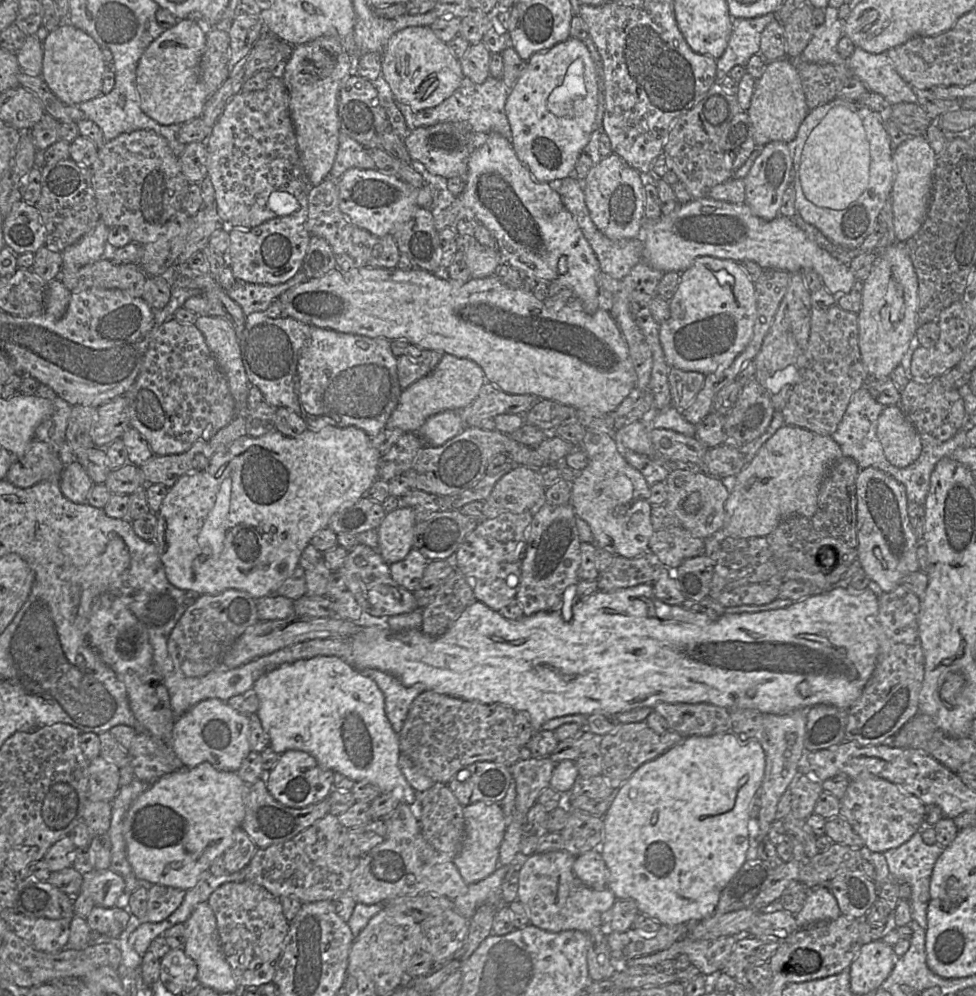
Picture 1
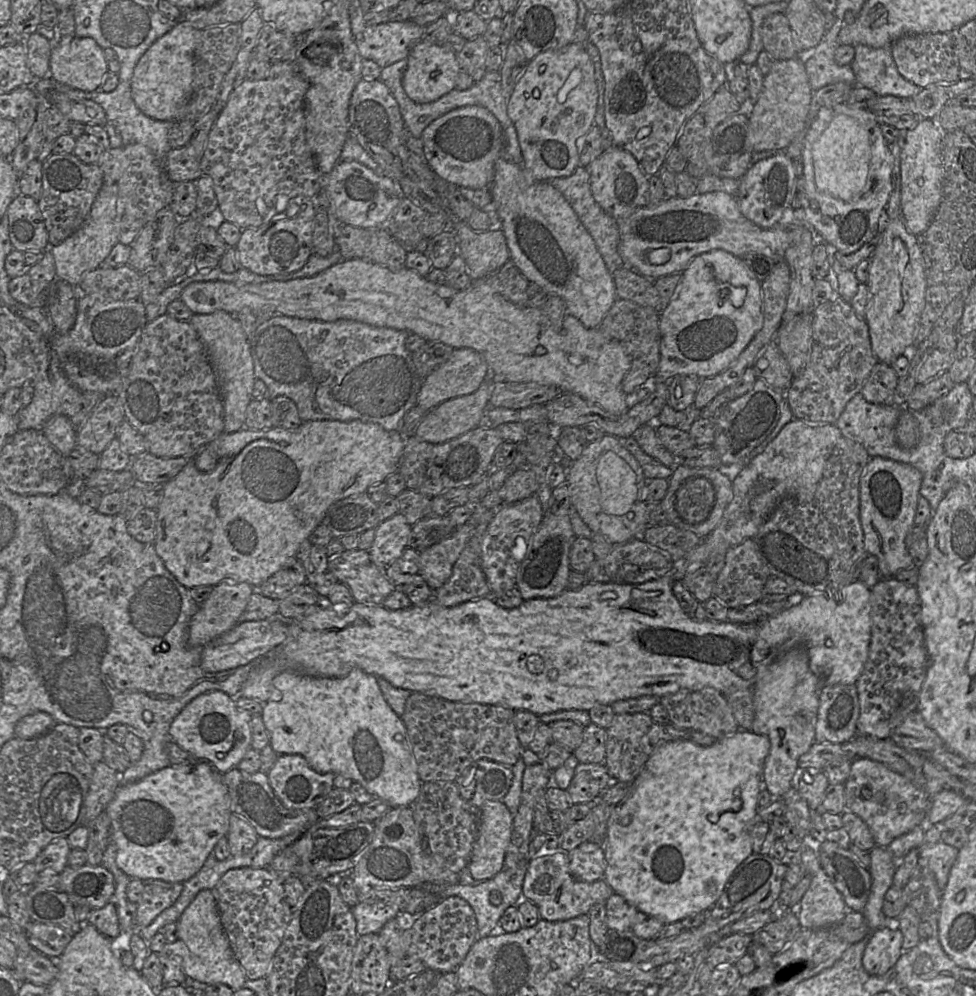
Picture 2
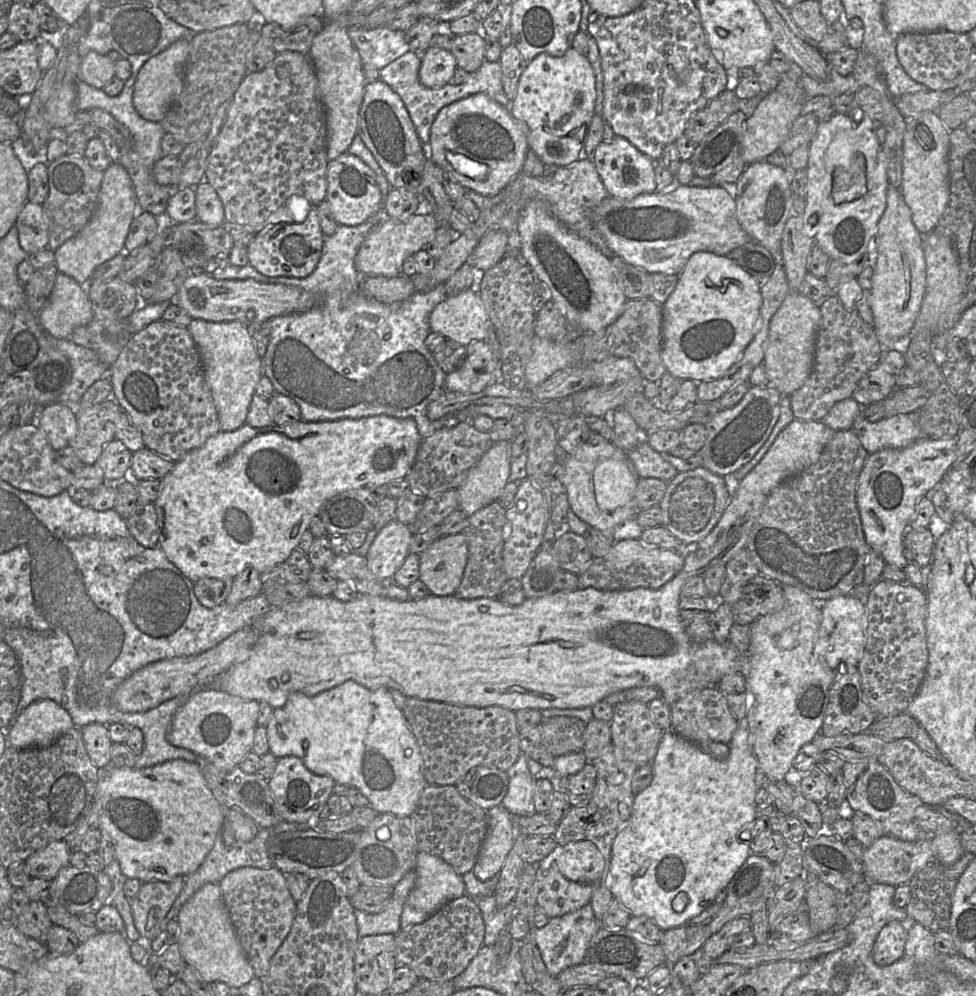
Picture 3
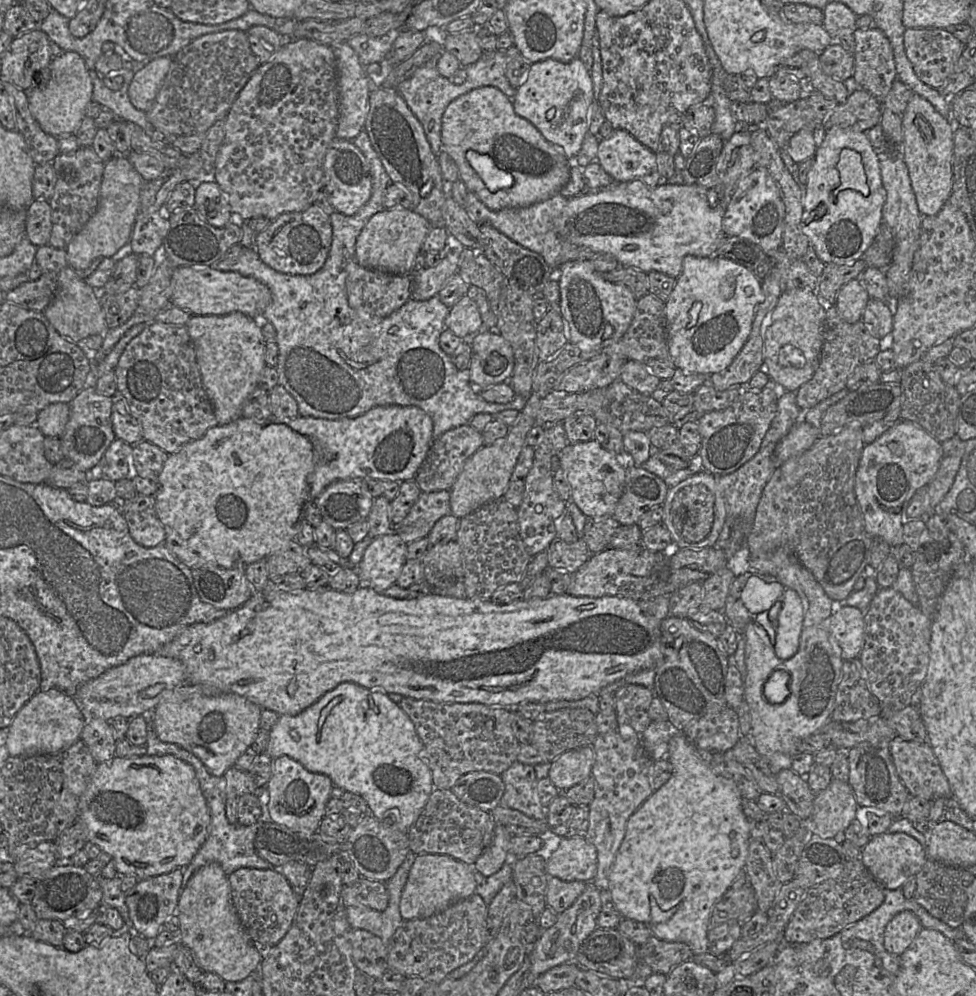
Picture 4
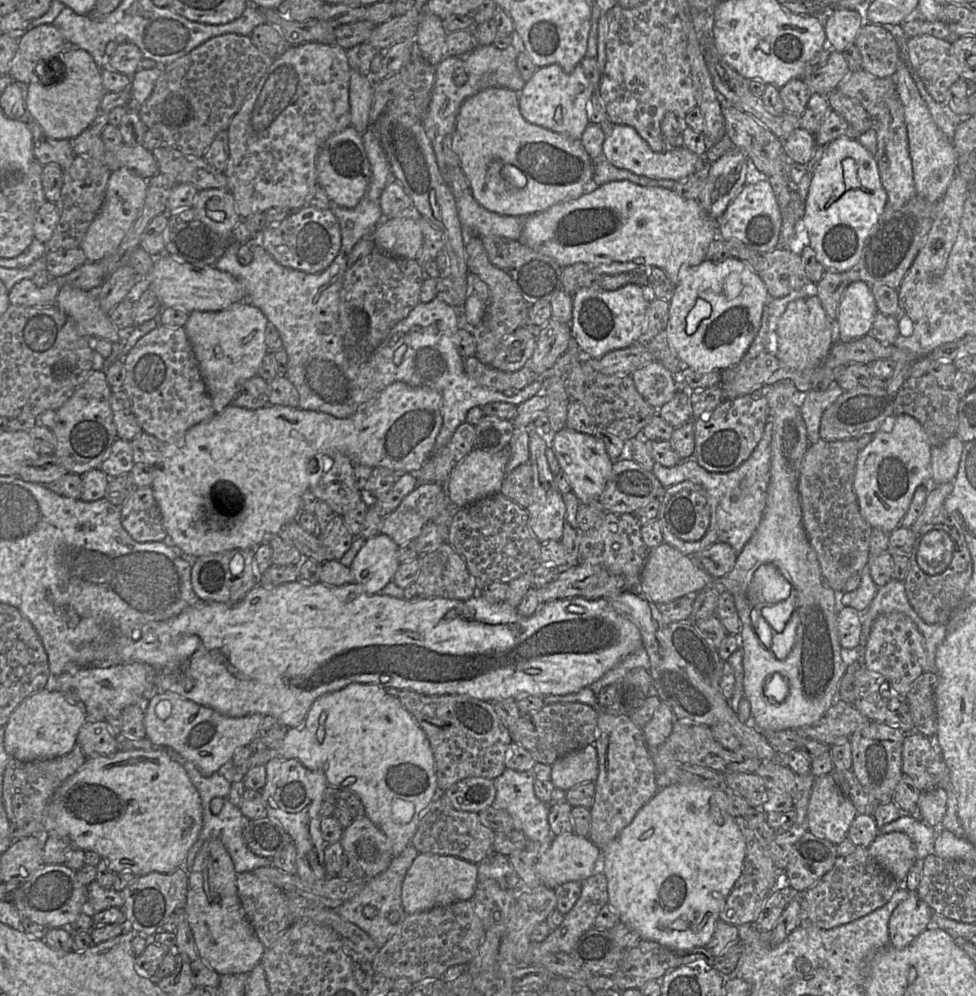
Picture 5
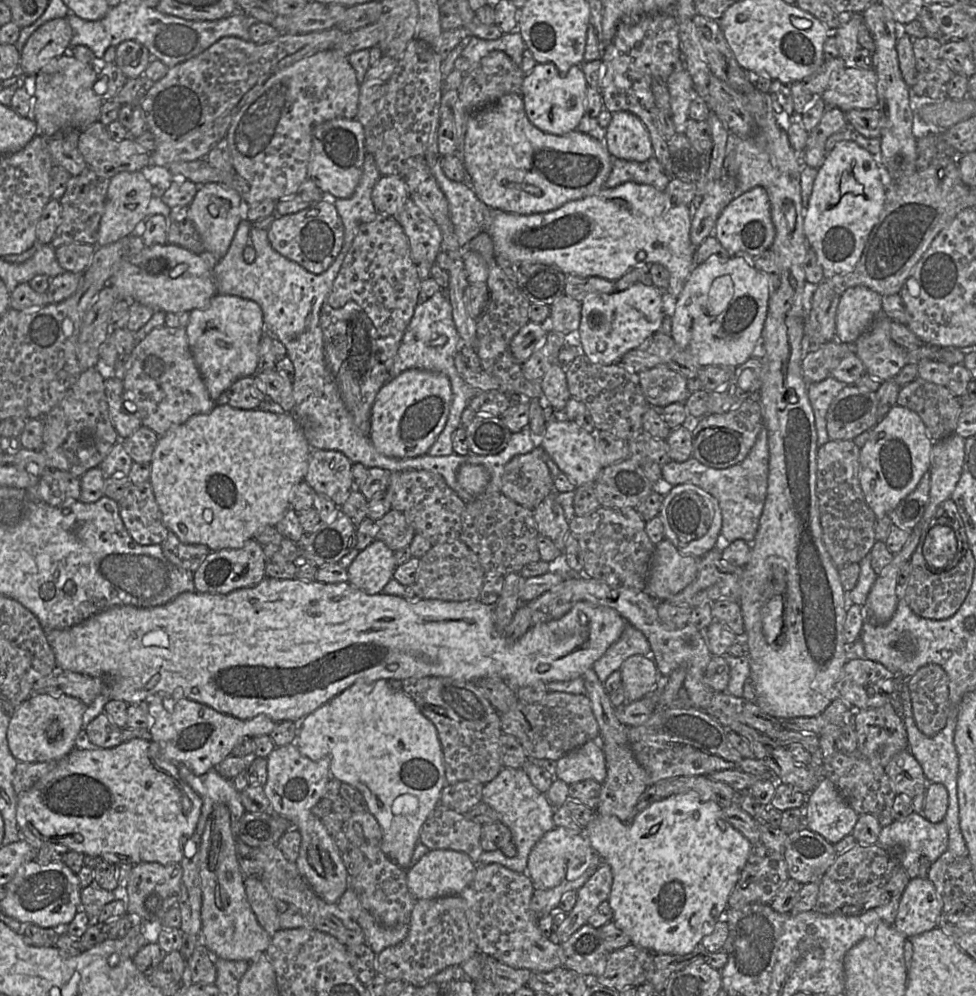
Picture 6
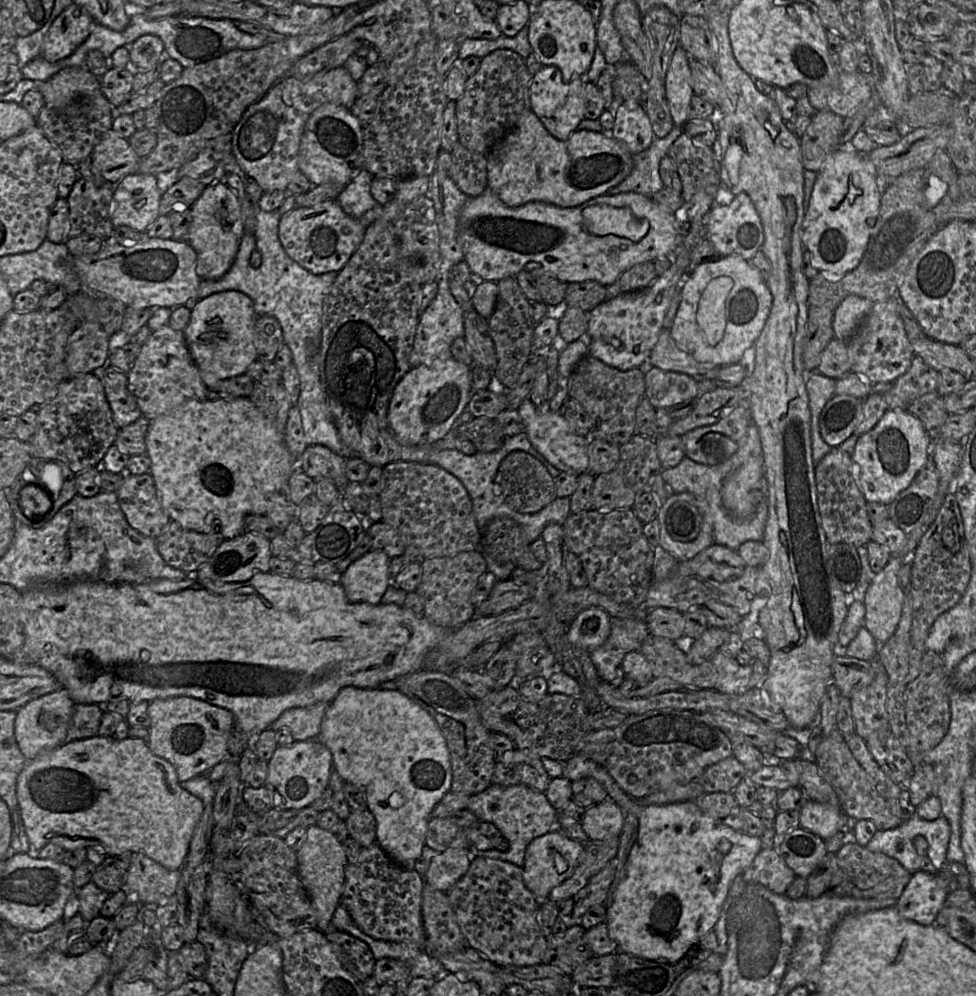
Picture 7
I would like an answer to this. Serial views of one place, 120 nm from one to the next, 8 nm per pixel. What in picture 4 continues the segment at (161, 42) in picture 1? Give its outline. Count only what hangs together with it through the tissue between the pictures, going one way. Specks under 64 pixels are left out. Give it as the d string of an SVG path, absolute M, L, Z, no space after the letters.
M171 56L159 57L136 72L128 90L129 99L136 109L143 112L151 109L172 61Z

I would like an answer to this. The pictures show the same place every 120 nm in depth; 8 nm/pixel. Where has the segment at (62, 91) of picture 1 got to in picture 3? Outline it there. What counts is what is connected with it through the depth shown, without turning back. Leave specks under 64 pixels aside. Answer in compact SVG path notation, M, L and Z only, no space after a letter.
M90 51L82 57L77 79L103 89L115 76L115 63L104 54Z

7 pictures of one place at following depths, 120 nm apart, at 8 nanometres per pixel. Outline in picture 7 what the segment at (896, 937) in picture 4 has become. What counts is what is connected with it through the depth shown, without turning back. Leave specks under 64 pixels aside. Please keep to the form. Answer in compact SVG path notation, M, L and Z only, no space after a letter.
M918 871L911 876L896 908L904 919L931 926L935 924L949 893L946 883L938 874Z

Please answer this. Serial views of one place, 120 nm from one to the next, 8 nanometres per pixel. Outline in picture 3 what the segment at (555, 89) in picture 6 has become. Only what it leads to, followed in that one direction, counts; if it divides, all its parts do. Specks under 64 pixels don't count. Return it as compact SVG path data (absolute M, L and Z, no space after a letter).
M570 47L562 57L541 53L527 63L510 112L528 128L529 149L547 167L564 167L580 159L584 153L595 101L595 75L590 62Z

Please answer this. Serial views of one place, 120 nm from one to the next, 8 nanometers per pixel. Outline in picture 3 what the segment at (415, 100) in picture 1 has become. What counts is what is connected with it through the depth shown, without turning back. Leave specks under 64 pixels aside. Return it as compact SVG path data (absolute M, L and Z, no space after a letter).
M429 47L421 54L420 82L432 89L450 83L457 68L457 61L450 50Z

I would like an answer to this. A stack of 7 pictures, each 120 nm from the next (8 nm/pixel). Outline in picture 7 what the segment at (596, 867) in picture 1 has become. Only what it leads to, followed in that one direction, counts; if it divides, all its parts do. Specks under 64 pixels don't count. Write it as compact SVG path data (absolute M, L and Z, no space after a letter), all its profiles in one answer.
M557 828L534 838L526 848L523 869L525 886L534 894L542 904L548 900L553 888L572 876L580 862L585 844L568 838Z

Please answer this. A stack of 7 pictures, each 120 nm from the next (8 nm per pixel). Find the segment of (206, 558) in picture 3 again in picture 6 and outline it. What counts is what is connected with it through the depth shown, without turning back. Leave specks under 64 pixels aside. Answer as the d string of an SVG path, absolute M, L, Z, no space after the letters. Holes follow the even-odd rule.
M411 368L389 380L379 390L371 410L370 441L388 457L426 454L443 430L452 401L449 378L442 373ZM216 404L209 413L192 415L158 438L149 482L164 524L182 543L203 544L211 552L241 548L263 527L275 527L291 507L291 494L307 473L310 450L293 411L243 410Z

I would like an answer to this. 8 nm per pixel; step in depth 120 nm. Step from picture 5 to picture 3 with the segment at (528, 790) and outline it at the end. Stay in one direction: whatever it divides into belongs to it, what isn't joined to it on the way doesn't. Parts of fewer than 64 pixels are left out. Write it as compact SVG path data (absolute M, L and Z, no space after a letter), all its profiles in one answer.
M522 752L506 773L509 777L509 786L502 805L513 817L535 814L533 793L536 778L529 771L526 753Z

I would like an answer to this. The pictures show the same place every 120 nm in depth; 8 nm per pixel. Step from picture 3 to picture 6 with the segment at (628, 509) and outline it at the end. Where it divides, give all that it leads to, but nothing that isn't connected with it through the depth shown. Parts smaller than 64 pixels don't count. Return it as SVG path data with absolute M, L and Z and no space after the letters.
M560 419L550 423L545 422L544 433L537 440L538 445L543 448L560 471L567 475L576 487L587 483L595 483L602 470L602 465L593 434L586 432L574 422Z

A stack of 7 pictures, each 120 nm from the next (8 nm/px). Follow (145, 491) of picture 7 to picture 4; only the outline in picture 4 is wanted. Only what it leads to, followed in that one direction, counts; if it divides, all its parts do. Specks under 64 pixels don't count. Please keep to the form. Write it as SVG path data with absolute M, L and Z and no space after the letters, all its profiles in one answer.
M138 495L123 516L138 544L144 547L164 544L165 530L156 513L155 495Z

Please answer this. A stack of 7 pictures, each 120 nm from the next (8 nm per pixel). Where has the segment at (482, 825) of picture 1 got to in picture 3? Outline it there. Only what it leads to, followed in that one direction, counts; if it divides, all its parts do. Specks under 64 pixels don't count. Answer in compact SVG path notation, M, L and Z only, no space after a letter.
M502 804L488 810L488 831L473 867L480 881L500 874L516 834L515 817Z

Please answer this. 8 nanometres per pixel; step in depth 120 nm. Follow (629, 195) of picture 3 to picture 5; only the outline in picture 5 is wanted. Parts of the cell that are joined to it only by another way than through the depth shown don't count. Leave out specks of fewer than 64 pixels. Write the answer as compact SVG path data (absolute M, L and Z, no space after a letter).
M615 125L611 135L605 138L602 149L603 156L613 166L652 179L677 181L700 170L707 162L704 155L697 155L684 146L654 152L636 129L628 125Z

